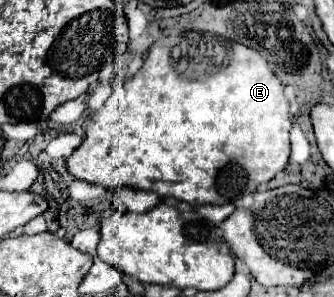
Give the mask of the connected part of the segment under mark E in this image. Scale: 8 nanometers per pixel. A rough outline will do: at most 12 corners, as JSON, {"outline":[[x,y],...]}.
{"outline":[[167,36],[95,112],[73,178],[191,206],[287,166],[259,52]]}

